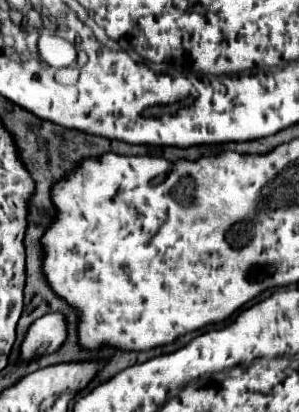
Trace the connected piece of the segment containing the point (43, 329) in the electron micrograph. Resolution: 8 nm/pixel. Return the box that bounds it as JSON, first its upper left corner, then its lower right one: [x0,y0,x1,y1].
[21,313,67,359]

